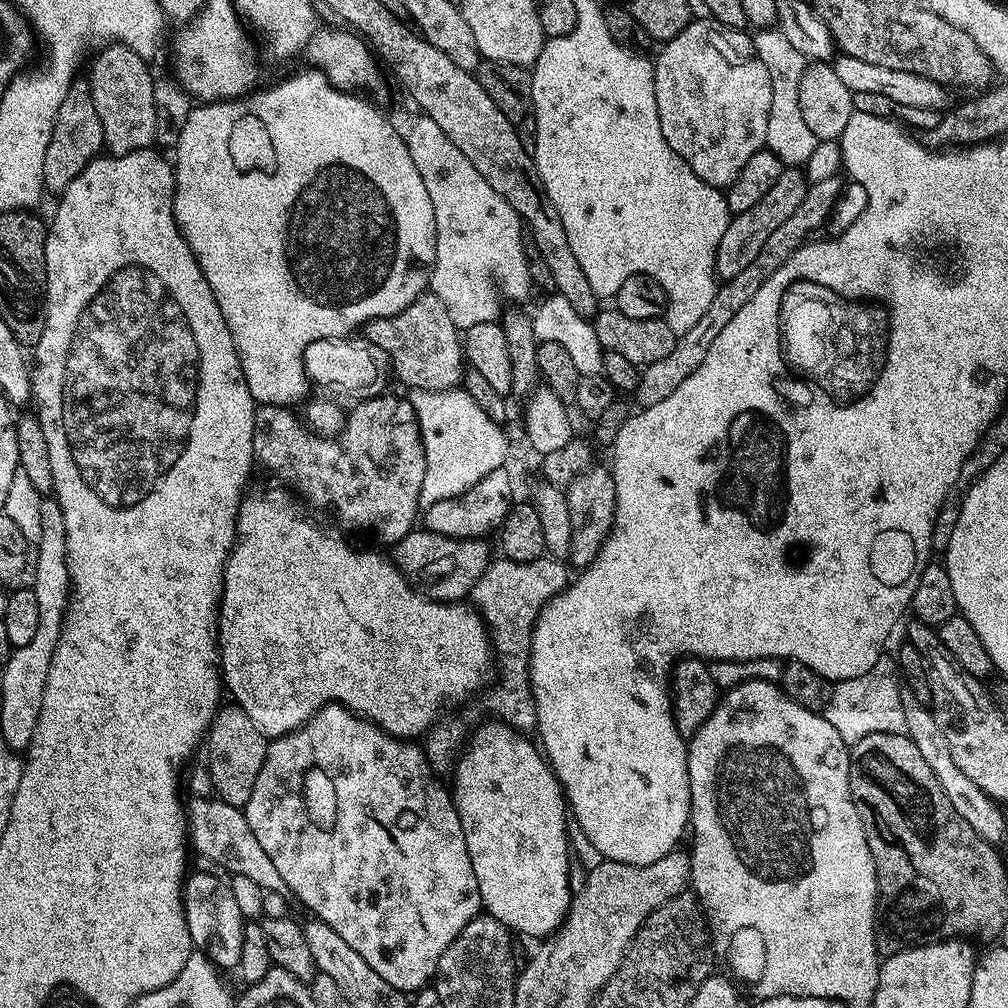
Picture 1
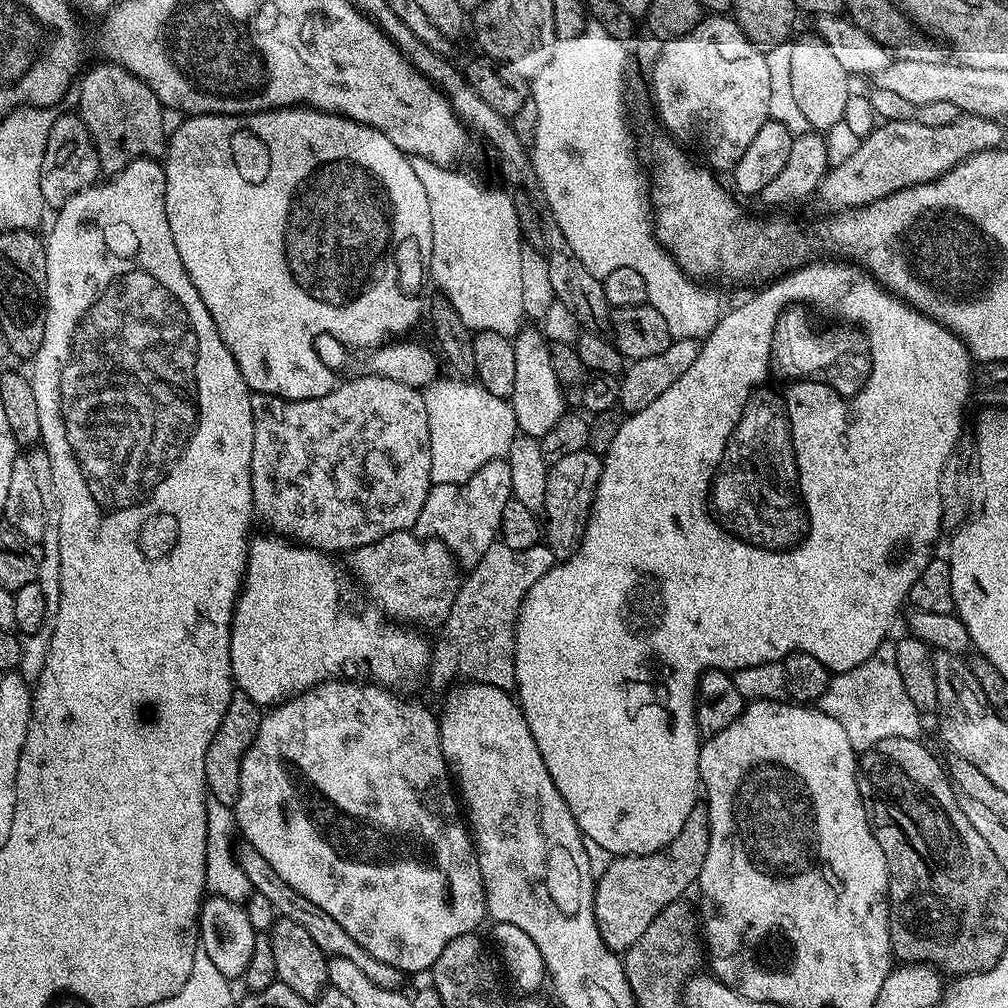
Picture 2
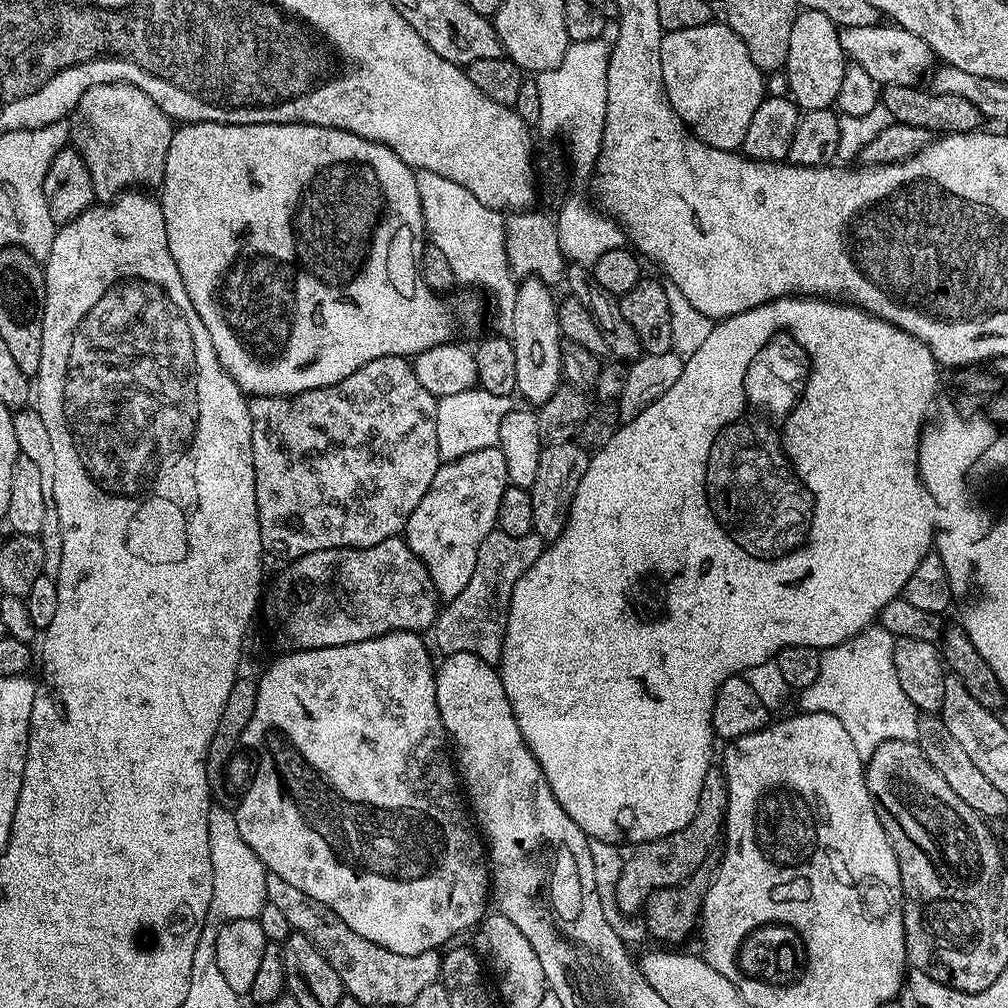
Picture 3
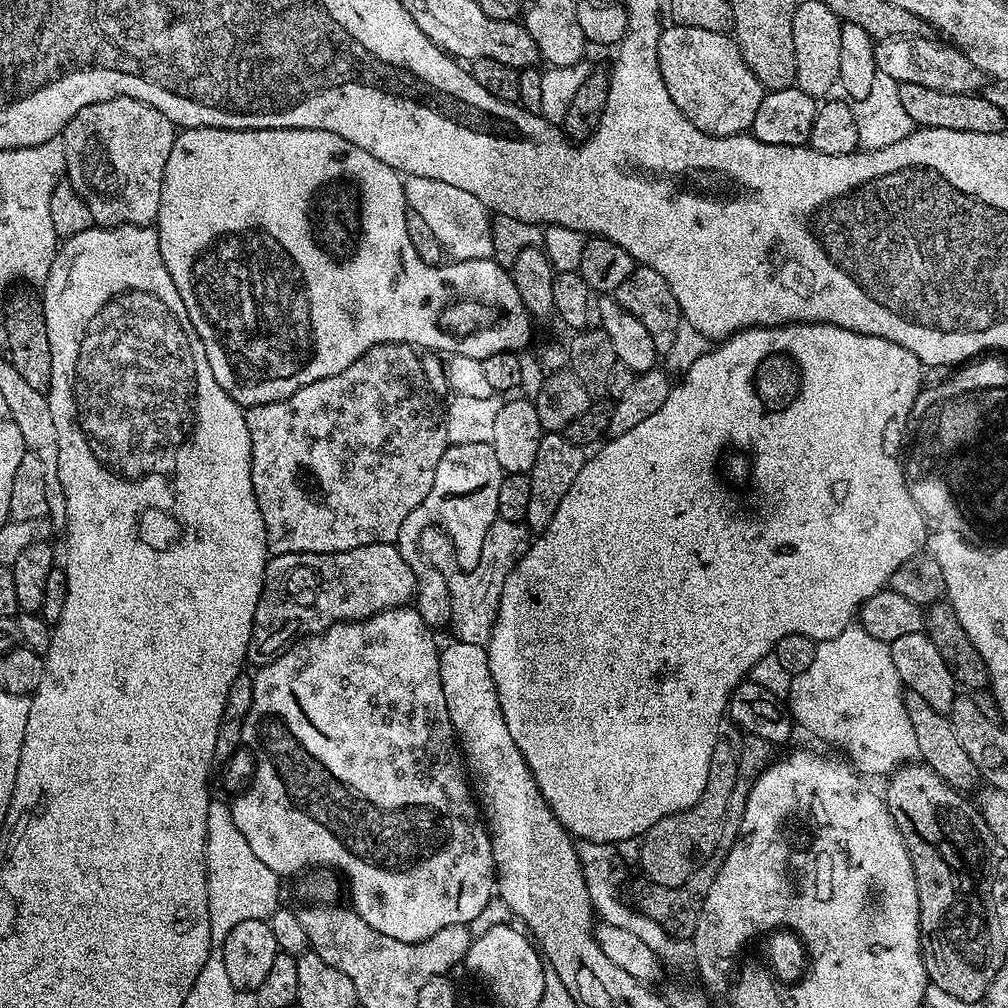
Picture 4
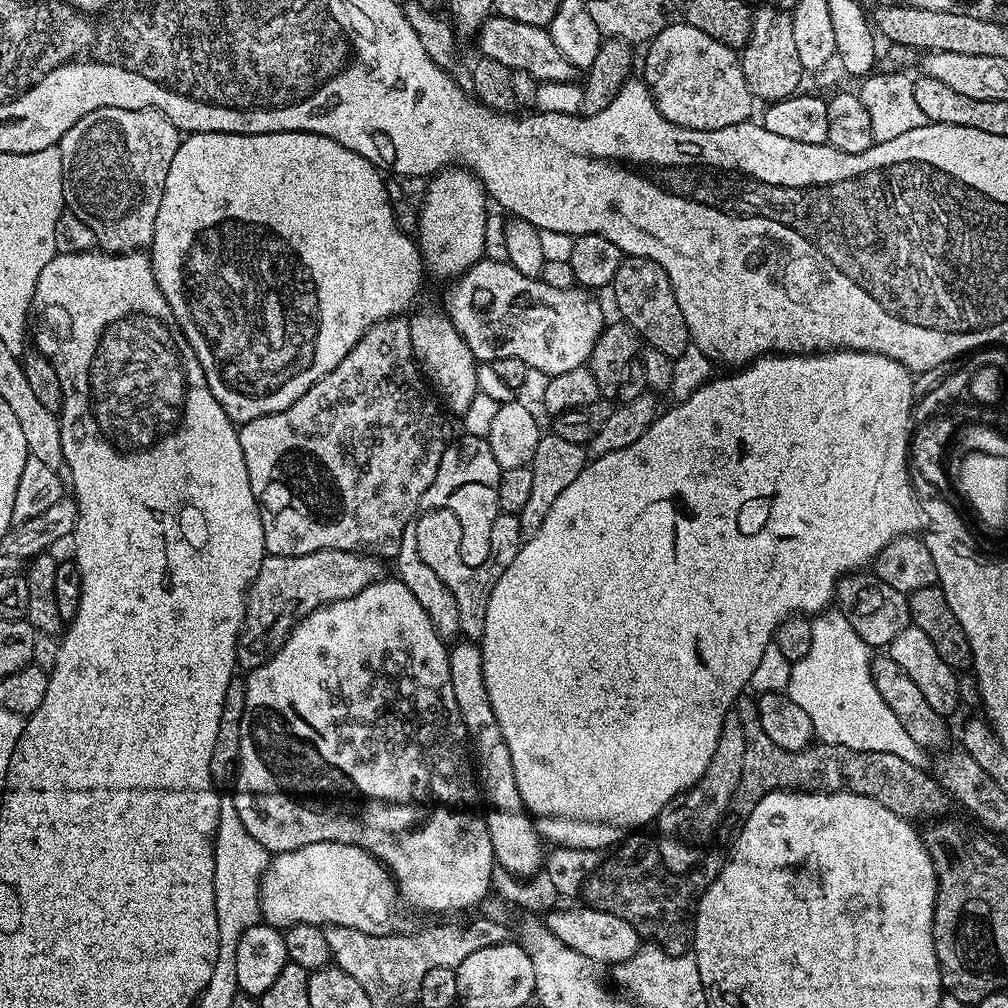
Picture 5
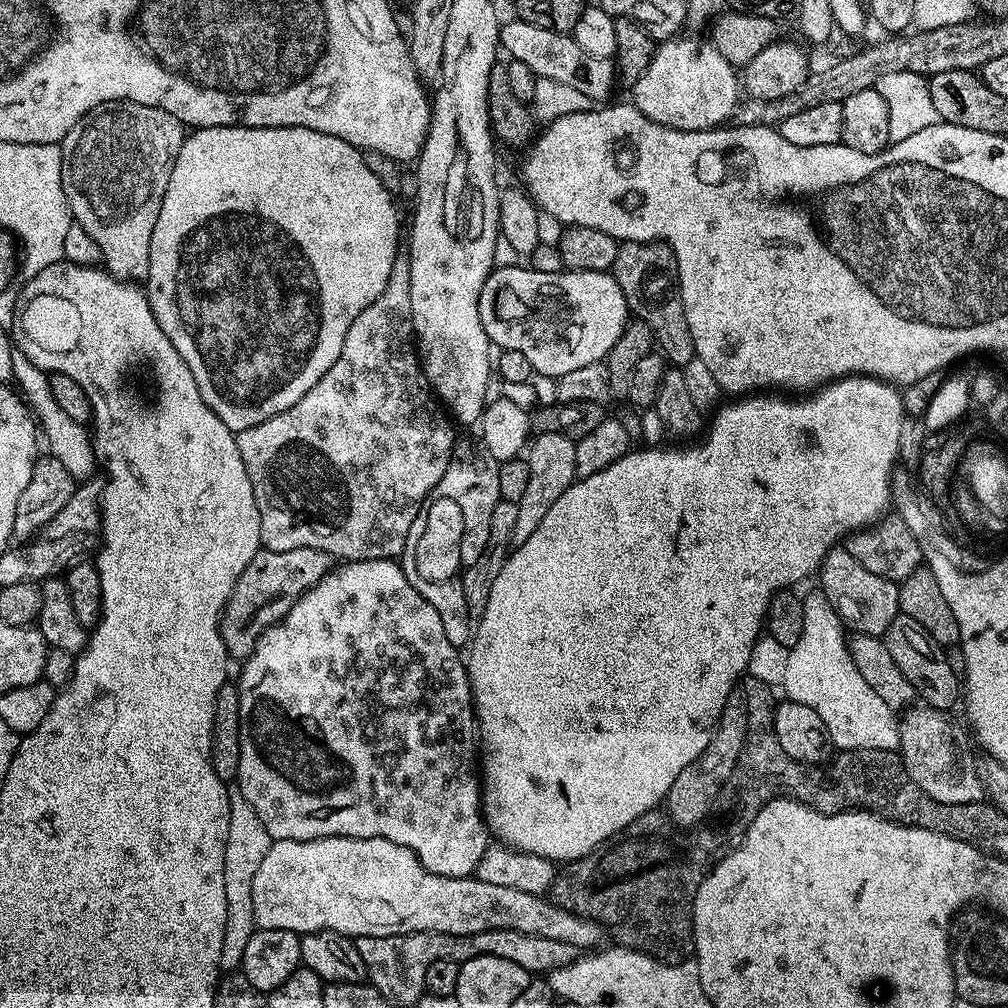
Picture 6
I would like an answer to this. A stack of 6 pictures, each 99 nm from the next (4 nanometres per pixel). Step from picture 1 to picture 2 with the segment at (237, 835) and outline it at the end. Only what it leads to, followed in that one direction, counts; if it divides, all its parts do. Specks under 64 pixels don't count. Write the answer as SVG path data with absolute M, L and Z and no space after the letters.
M244 846L239 849L238 855L242 871L246 873L246 878L250 878L253 892L266 894L266 898L270 898L270 902L283 919L298 922L298 926L302 926L309 932L310 938L314 938L314 946L321 948L325 956L350 958L350 962L354 962L354 966L358 966L358 970L362 970L362 974L366 974L366 978L370 978L370 982L378 982L378 986L394 989L401 987L402 974L398 969L386 962L378 962L378 958L374 958L366 950L362 950L362 946L358 946L358 942L354 942L354 938L350 938L350 934L346 934L346 930L342 930L342 926L338 926L338 922L334 922L334 918L330 918L330 914L326 914L326 910L321 910L318 906L314 906L314 902L302 898L302 894L298 894L298 890L294 890L294 886L286 886L286 882L282 882L282 878L278 878L278 874L274 874L270 862L266 862L266 858L262 858L262 854L258 854L258 850Z

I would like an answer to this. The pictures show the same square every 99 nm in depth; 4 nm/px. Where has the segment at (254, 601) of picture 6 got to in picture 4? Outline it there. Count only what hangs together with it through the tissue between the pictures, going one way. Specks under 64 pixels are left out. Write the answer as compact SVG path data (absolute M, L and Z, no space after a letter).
M371 544L345 552L287 552L281 556L273 555L264 571L264 585L248 643L247 663L263 666L277 660L284 649L301 635L300 627L305 628L305 633L319 634L332 624L359 622L367 620L375 612L405 607L415 595L416 575L410 570L406 558L402 558L396 544Z

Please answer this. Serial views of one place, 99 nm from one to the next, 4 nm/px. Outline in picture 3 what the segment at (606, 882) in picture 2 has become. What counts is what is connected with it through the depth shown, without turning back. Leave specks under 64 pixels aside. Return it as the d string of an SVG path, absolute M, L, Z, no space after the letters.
M709 767L706 782L702 782L702 794L698 798L698 810L694 810L694 818L690 818L682 830L674 830L674 834L666 834L666 838L651 840L648 844L637 844L627 853L616 887L615 907L620 907L624 912L639 913L654 890L683 884L703 868L713 855L712 847L715 844L717 847L721 839L727 809L728 791L724 773L719 767Z

